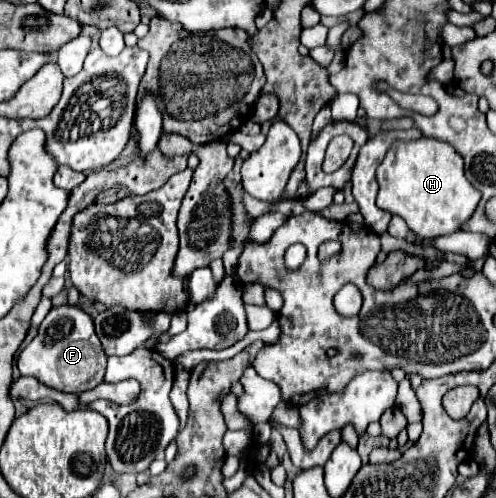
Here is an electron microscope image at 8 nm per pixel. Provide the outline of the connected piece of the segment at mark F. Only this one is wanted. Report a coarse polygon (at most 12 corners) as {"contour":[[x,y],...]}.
{"contour":[[52,307],[20,351],[20,375],[62,393],[104,381],[88,313]]}

